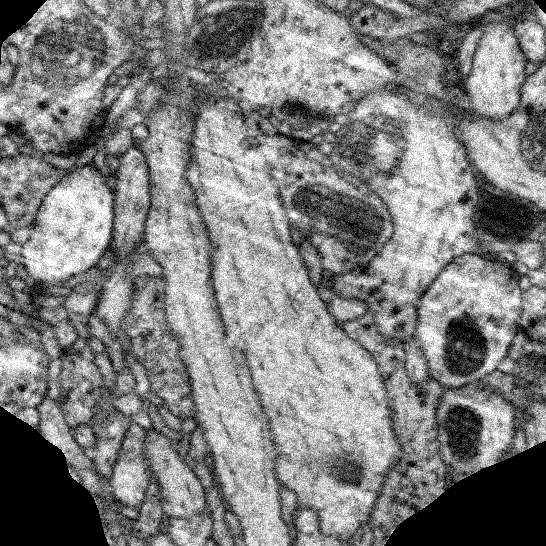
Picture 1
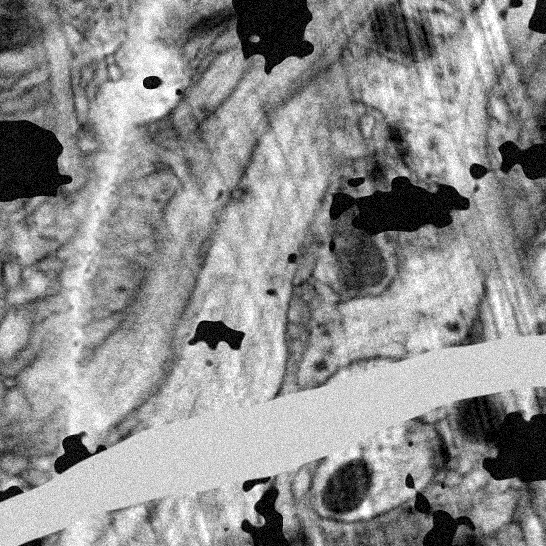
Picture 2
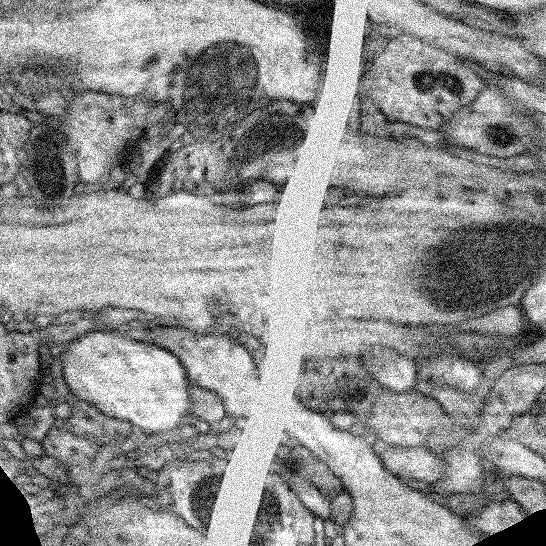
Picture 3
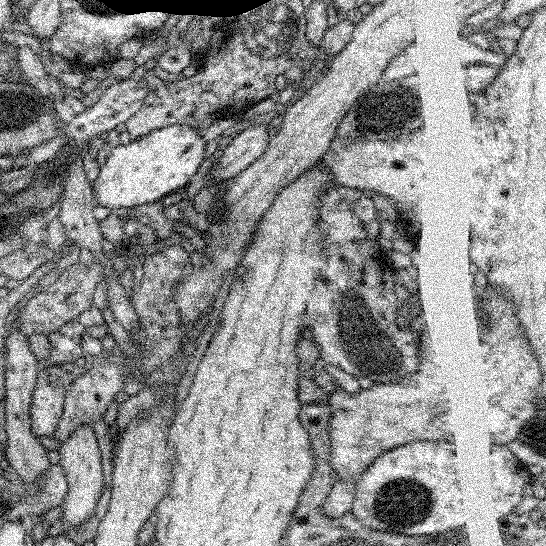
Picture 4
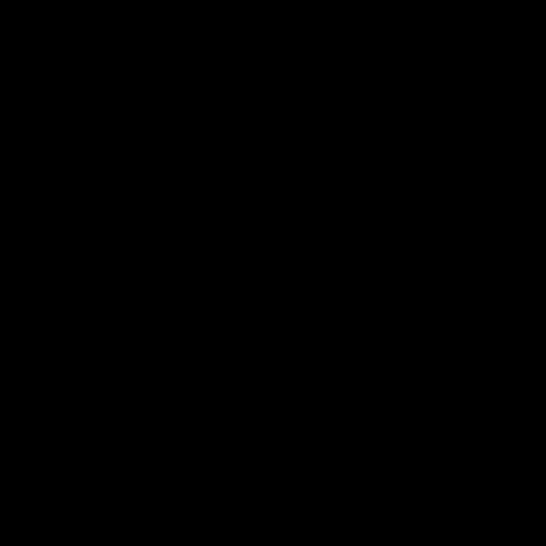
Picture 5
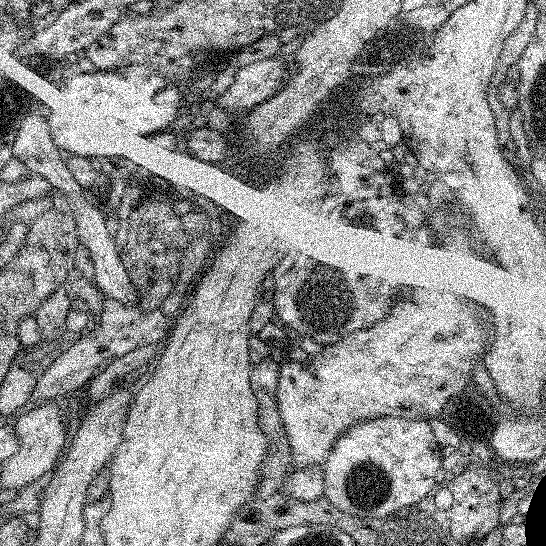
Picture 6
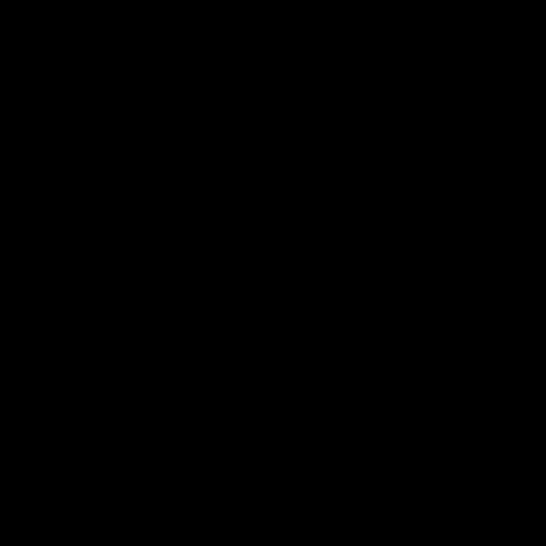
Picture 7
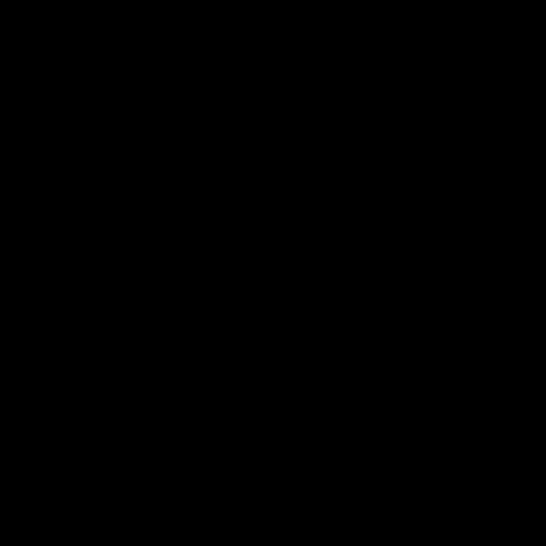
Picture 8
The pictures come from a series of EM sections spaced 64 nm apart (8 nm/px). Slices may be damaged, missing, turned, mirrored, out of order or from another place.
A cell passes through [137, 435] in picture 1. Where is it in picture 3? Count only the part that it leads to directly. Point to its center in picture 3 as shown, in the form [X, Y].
[414, 462]

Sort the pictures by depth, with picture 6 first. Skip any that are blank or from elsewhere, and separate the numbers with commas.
6, 4, 2, 1, 3

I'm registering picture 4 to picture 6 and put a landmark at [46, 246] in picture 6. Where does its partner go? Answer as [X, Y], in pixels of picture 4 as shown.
[65, 291]

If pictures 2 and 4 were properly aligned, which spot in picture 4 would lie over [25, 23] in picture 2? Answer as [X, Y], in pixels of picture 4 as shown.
[24, 98]

